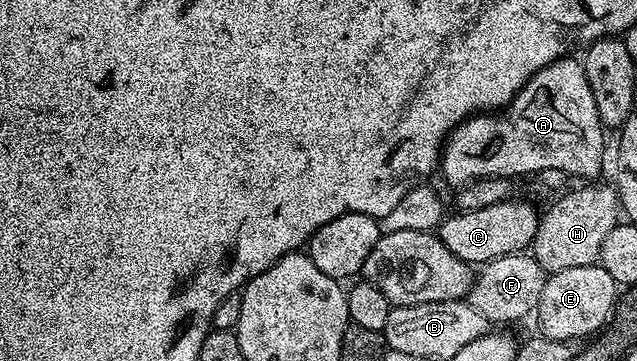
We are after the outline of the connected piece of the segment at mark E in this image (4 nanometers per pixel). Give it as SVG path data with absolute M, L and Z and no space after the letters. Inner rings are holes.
M596 263L551 272L545 278L542 297L534 312L534 319L540 322L539 334L558 341L584 341L595 336L613 318L618 303L616 291L618 284L614 277L610 277L610 273Z

